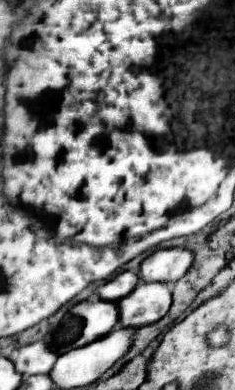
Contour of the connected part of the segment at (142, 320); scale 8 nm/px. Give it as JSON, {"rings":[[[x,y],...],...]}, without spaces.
{"rings":[[[164,282],[138,284],[128,296],[118,300],[118,320],[122,328],[142,328],[158,322],[172,304],[172,288]]]}

